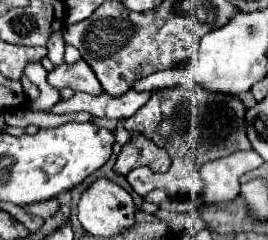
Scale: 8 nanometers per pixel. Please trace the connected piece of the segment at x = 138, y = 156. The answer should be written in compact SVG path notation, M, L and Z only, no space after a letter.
M130 133L130 141L122 147L114 169L126 175L130 169L140 165L150 165L150 167L156 167L158 171L160 169L166 171L170 167L170 155L162 151L158 145L154 145L146 135Z

